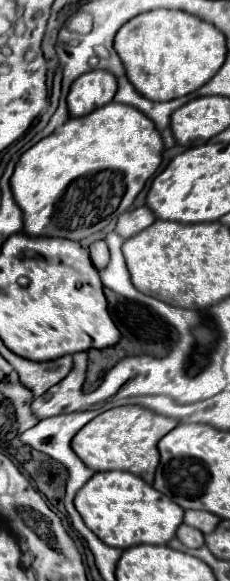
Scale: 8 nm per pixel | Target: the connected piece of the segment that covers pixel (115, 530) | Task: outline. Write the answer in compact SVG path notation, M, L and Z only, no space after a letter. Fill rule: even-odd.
M128 471L94 473L92 479L74 497L74 505L94 535L106 545L118 549L144 543L166 545L170 539L174 539L178 527L184 521L184 509Z

